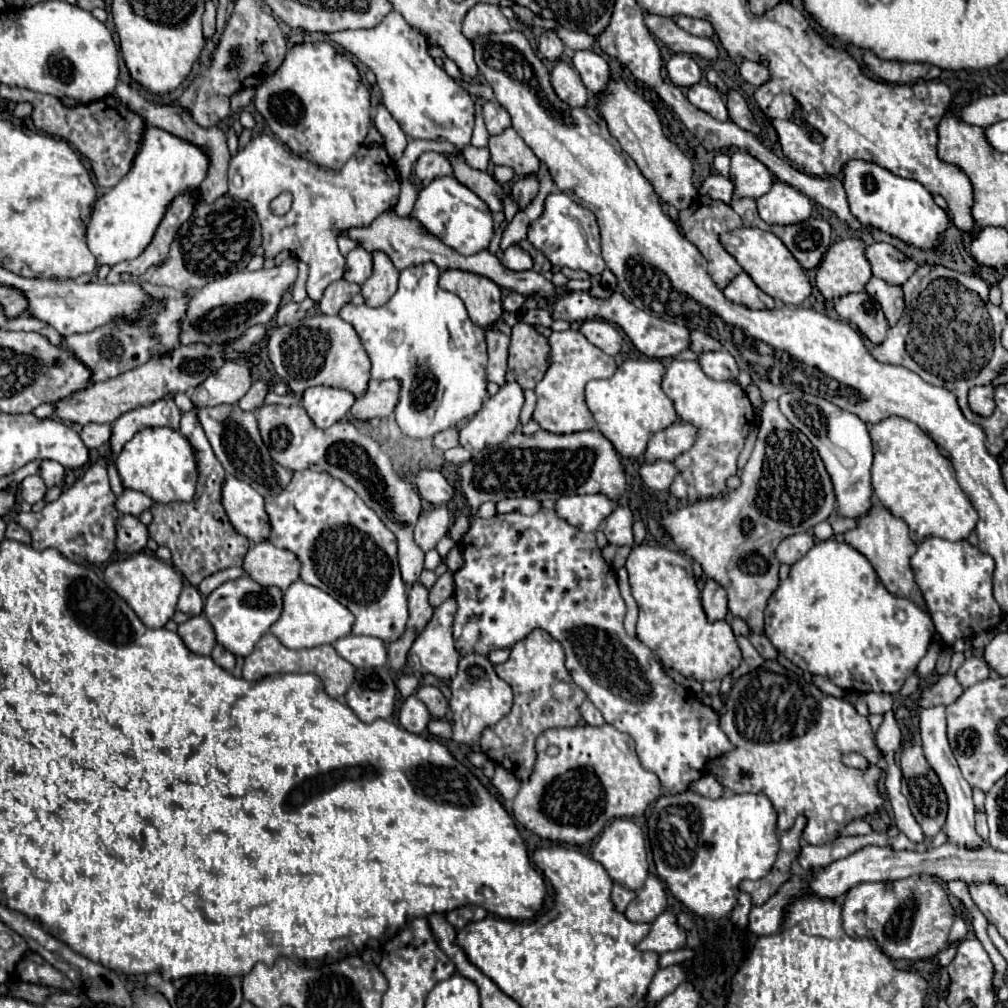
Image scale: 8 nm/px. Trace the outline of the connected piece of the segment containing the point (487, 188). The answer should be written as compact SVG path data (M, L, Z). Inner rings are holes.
M446 154L446 158L450 160L452 170L454 170L454 178L456 178L460 184L464 184L464 186L470 188L474 194L478 194L478 196L488 204L488 208L490 208L492 212L500 212L500 210L502 210L500 198L504 196L504 190L502 190L502 186L494 180L492 174L470 168L470 166L464 162L464 156L462 156L462 154Z

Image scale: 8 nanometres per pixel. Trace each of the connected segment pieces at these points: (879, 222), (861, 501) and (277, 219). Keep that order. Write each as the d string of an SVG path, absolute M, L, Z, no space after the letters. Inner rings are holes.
M850 160L842 174L850 212L862 224L874 226L926 252L932 252L940 246L940 240L948 230L948 214L934 202L932 194L920 182L894 176L886 168L864 160Z
M788 392L778 398L782 414L800 430L804 432L810 442L816 446L818 454L822 456L826 470L832 478L838 514L848 518L858 518L866 514L872 506L872 482L870 482L870 468L872 468L872 440L868 434L868 426L856 416L846 410L840 410L832 402L812 396L806 392Z
M260 134L230 158L230 168L228 168L228 196L236 202L248 200L252 204L252 210L262 226L264 258L274 258L282 250L288 250L300 262L306 262L308 264L306 290L314 302L320 302L322 292L330 282L336 282L344 276L346 260L338 249L338 234L352 226L368 226L382 212L392 210L396 206L398 194L400 194L400 180L398 180L394 162L386 154L386 150L378 148L378 146L374 146L374 148L362 146L350 158L350 162L346 162L346 166L340 172L332 172L332 170L324 170L324 168L308 162L306 158L294 156L280 140ZM282 192L290 192L294 202L286 216L274 216L270 212L270 200L274 200Z

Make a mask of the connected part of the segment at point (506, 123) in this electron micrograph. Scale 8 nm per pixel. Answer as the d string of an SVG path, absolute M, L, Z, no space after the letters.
M486 102L482 108L482 116L490 136L502 134L506 128L510 128L510 114L498 102Z

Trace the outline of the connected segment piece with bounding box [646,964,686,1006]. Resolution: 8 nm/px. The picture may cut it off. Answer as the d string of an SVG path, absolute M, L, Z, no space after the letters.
M670 966L670 968L664 968L664 970L658 970L652 978L652 984L648 988L648 994L646 994L646 1002L648 1006L656 1006L662 998L666 998L670 992L674 992L682 982L684 982L686 974L682 970L682 966Z

